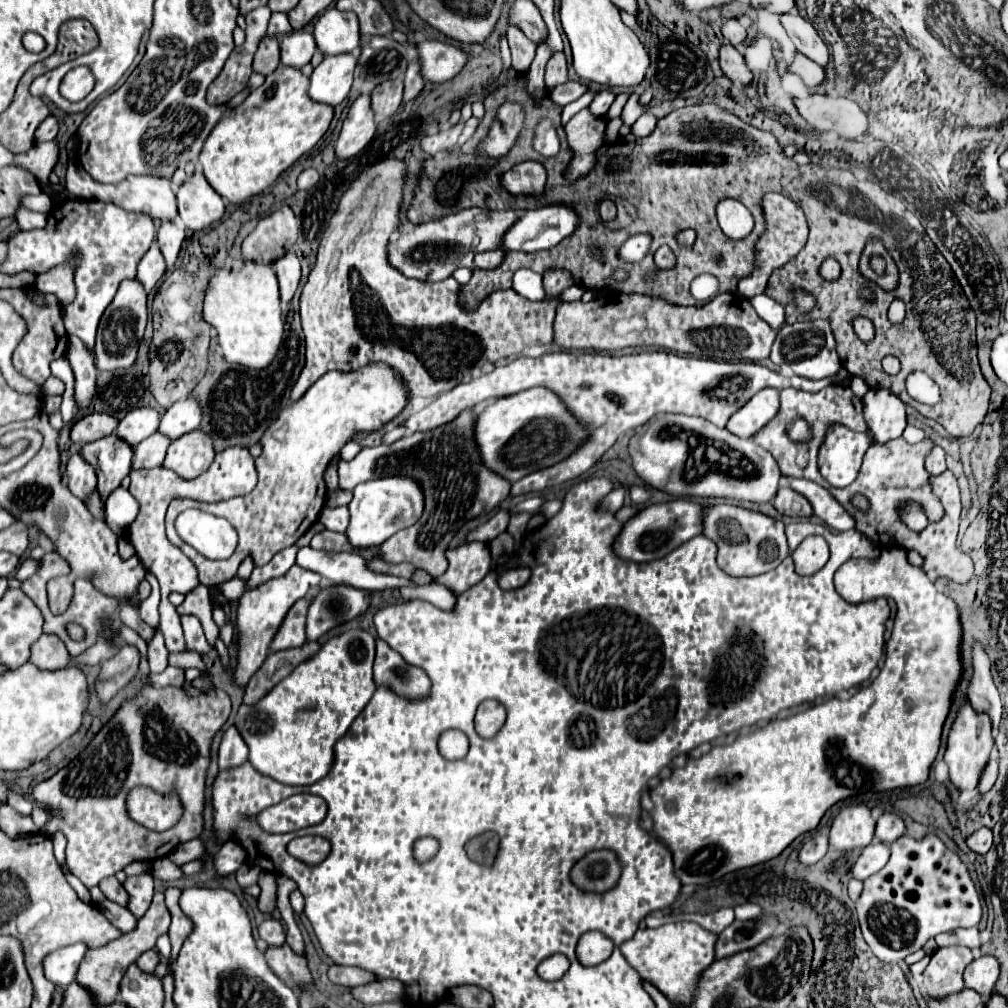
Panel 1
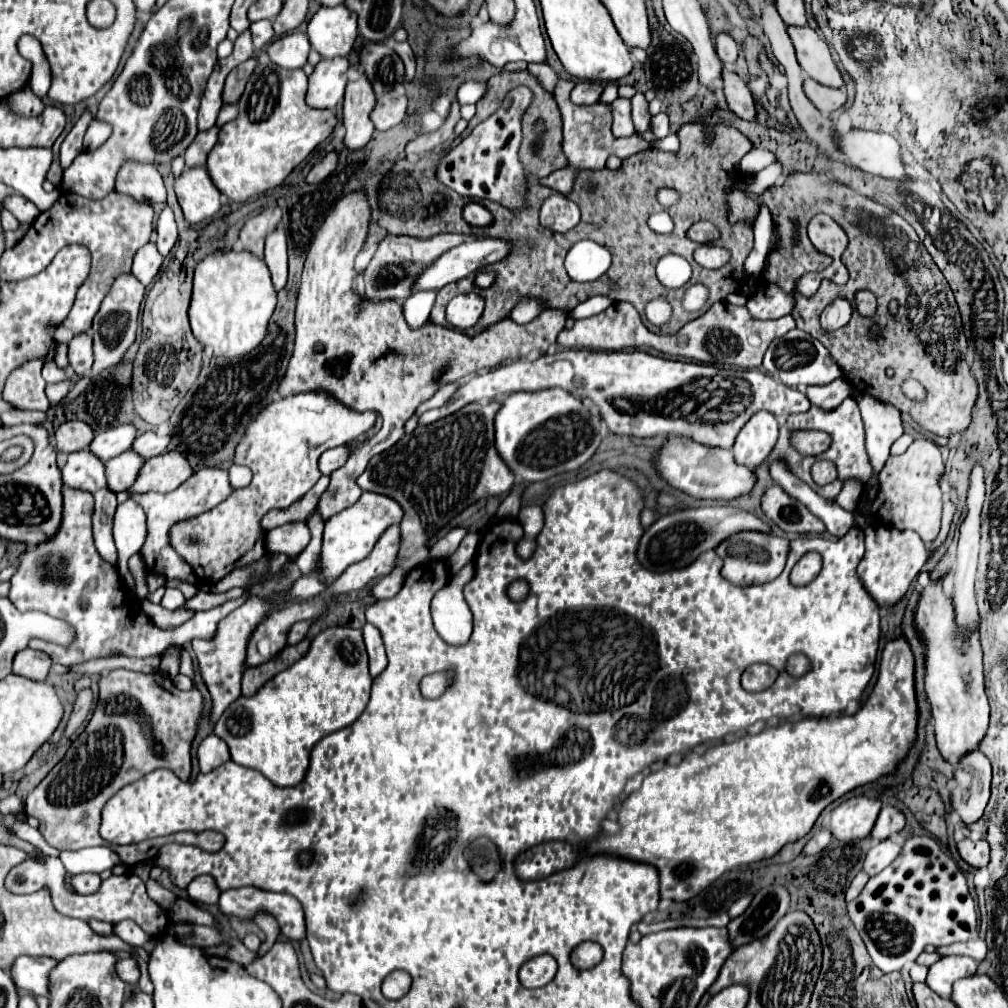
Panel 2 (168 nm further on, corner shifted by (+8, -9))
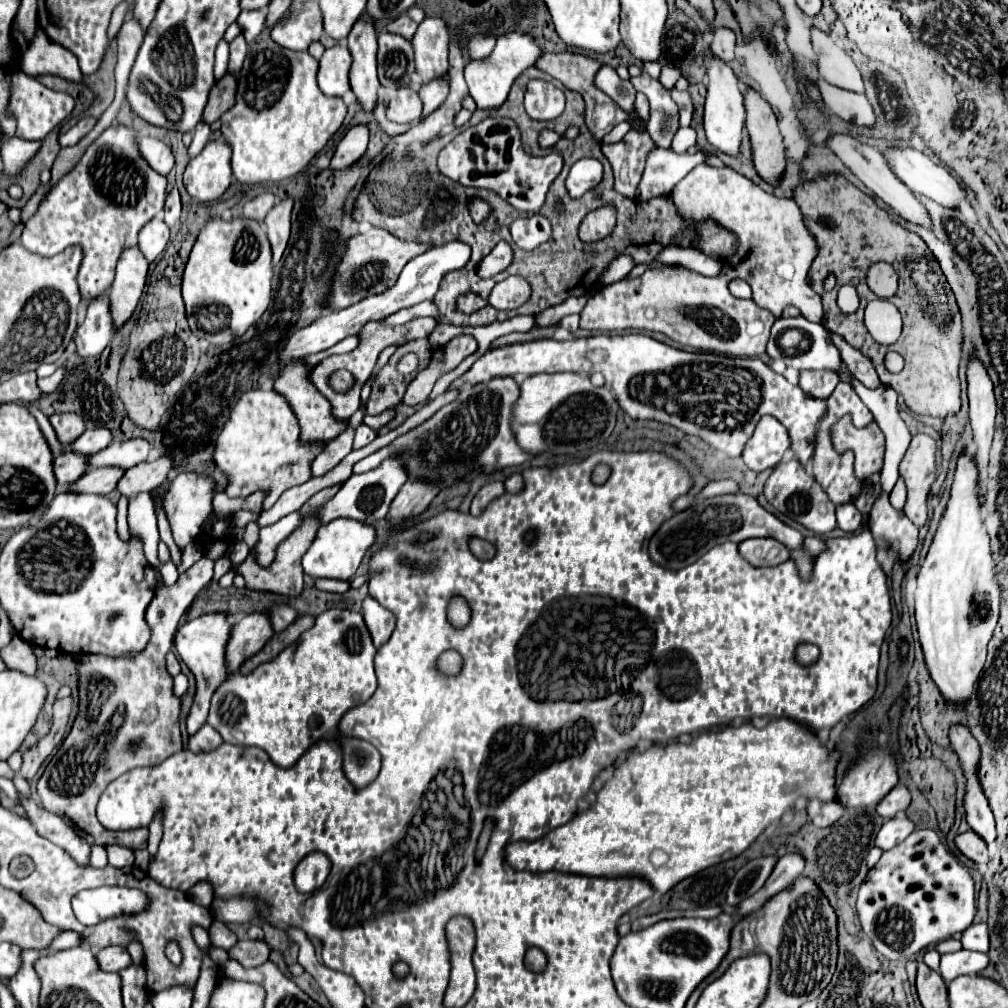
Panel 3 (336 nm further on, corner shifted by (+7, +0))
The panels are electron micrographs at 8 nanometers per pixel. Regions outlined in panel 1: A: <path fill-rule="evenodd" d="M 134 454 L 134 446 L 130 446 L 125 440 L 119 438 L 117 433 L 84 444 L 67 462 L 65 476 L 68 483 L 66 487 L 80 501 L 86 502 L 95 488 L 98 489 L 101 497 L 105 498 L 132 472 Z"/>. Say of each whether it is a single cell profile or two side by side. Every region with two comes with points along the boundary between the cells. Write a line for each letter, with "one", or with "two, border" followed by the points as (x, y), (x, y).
A: two, border (79, 450), (81, 455), (94, 468), (97, 479), (96, 487)

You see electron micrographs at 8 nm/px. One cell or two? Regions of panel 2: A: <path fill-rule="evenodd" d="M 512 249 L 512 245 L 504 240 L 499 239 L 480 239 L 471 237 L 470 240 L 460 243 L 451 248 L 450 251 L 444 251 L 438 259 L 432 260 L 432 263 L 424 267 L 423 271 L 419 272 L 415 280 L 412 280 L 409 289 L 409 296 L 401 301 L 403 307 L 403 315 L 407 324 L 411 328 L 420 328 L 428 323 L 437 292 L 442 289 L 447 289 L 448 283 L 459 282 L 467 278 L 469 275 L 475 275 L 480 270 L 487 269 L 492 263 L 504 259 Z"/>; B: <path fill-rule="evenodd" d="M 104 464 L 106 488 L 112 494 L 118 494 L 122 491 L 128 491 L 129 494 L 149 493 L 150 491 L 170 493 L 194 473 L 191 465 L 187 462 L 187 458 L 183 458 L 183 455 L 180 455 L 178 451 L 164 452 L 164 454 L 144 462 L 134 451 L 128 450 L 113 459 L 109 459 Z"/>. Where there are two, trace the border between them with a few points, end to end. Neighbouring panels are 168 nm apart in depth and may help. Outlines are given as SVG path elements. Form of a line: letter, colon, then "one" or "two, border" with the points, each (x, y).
A: two, border (436, 292), (434, 290), (419, 290), (409, 294)
B: two, border (144, 462), (135, 476), (128, 490)

